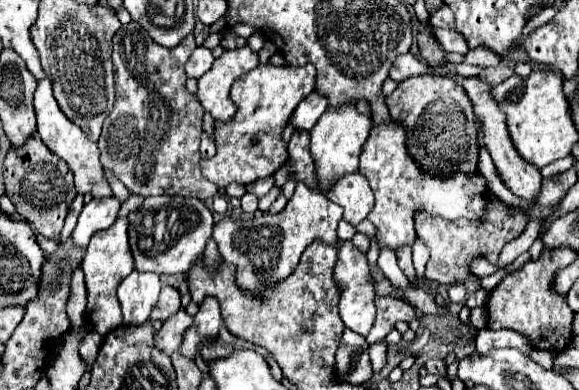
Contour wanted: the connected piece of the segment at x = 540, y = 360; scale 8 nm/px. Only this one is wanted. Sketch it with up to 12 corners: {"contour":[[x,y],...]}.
{"contour":[[532,350],[530,358],[544,366],[552,368],[554,356],[544,350]]}

